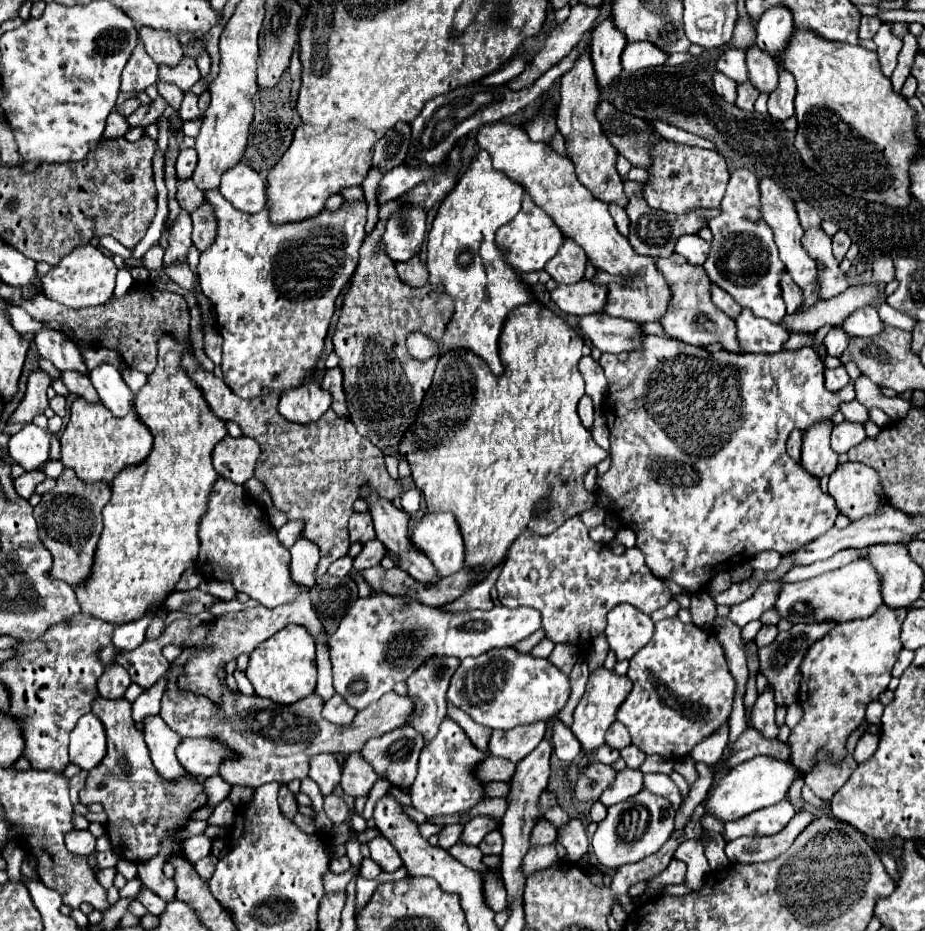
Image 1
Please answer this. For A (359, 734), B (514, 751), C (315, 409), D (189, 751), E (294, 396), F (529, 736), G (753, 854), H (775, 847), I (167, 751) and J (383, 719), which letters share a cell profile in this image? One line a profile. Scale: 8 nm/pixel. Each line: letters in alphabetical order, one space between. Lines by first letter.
A J
B F
C E
D
G H
I

